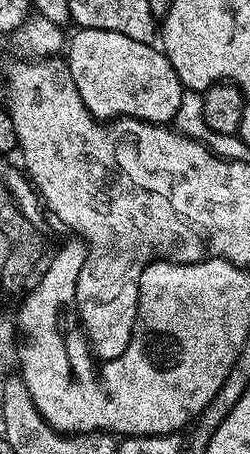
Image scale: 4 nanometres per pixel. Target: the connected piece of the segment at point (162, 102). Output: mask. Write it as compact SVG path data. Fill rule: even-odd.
M77 28L74 36L67 40L67 63L69 73L87 106L89 113L102 122L128 118L130 120L144 120L146 124L164 124L176 121L179 102L187 91L181 85L179 74L160 47L152 48L144 44L141 38L127 38L127 34L115 30L102 28Z

